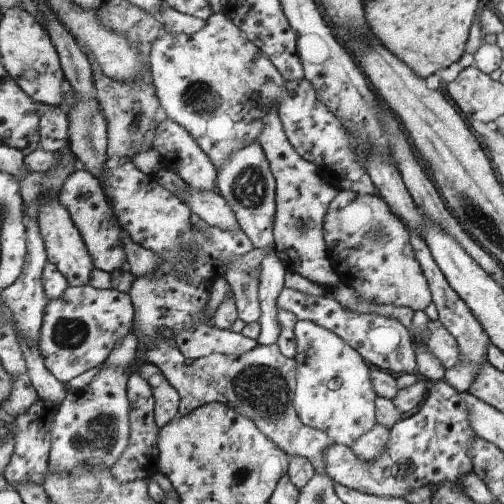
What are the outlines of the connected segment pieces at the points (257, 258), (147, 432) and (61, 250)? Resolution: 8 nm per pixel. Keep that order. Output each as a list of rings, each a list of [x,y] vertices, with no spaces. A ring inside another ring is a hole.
[[[252,249],[246,255],[241,257],[234,263],[229,263],[229,270],[224,275],[224,278],[231,286],[232,296],[235,299],[237,308],[237,316],[242,322],[253,323],[259,320],[261,315],[261,308],[259,305],[259,280],[258,268],[261,266],[262,259],[266,256],[266,249]]]
[[[146,370],[129,373],[130,379],[127,382],[128,400],[131,401],[131,432],[130,442],[123,450],[122,456],[109,469],[112,476],[116,477],[119,483],[131,482],[136,479],[149,479],[159,472],[159,425],[155,421],[155,395],[151,385],[146,380]]]
[[[51,193],[48,197],[41,199],[37,218],[39,232],[43,236],[47,249],[47,262],[56,266],[70,287],[90,285],[90,272],[94,268],[91,253],[87,250],[82,233],[71,219],[71,213],[58,200],[58,194]]]

